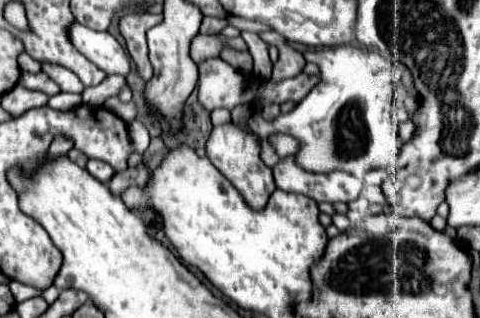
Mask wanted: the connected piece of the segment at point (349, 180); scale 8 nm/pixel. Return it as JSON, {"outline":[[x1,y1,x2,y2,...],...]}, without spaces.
{"outline":[[285,157,273,169,275,183,281,191,301,193,301,195,307,195,315,201,349,203,349,201,357,199,357,195,363,189,363,181,353,177,353,175,347,175,341,171,309,173,309,171,303,171,301,167,295,167,293,163,295,163,295,159]]}

